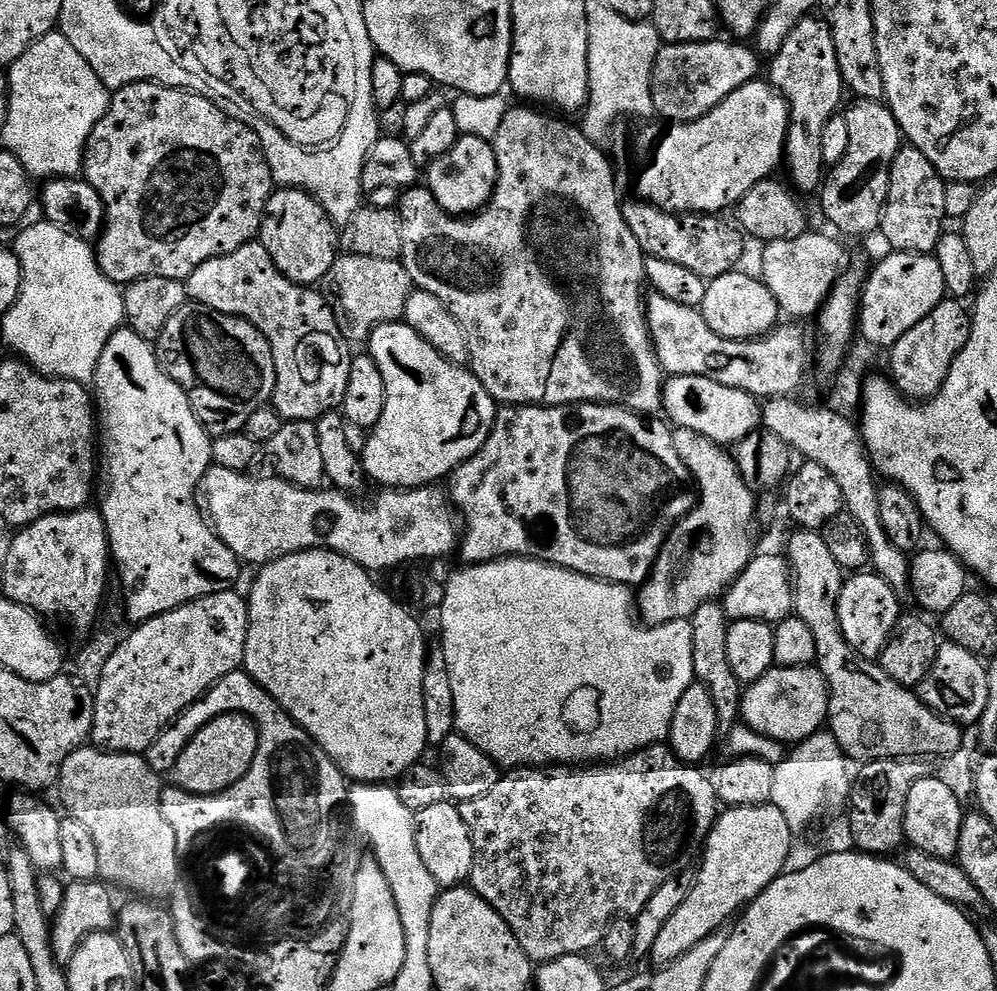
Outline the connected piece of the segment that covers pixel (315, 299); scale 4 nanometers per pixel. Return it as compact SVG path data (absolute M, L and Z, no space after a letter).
M259 242L243 244L230 254L215 256L202 262L202 266L198 266L198 270L194 270L194 274L188 276L186 287L191 303L201 304L215 312L250 322L264 335L266 342L272 347L276 367L276 385L270 404L285 421L315 422L327 412L335 412L343 405L346 386L350 382L350 366L354 352L353 349L348 349L349 341L342 331L341 321L329 297L316 292L320 290L315 287L295 284L293 280L282 275L278 266L274 266L270 254Z

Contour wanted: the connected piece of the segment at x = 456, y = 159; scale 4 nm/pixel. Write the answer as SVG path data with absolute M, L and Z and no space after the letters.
M461 135L448 152L427 165L426 186L449 216L468 218L487 208L496 187L496 155L491 143L480 136Z

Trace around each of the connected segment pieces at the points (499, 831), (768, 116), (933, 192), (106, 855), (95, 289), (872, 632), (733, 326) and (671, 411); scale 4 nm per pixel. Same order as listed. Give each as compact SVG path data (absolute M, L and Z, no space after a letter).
M657 742L649 747L639 749L623 758L617 759L615 762L600 762L595 766L520 766L509 774L501 775L498 786L493 786L487 794L482 794L482 798L474 798L473 800L465 800L459 805L462 818L466 822L466 826L470 830L472 835L472 841L474 842L474 866L472 867L472 878L470 881L470 887L472 891L478 893L483 900L487 902L493 910L504 919L510 926L510 930L518 938L518 942L522 946L522 950L526 950L526 954L534 962L547 962L549 960L557 960L563 956L579 956L581 954L591 953L591 948L601 943L604 938L604 933L608 931L608 925L613 920L617 919L621 914L639 914L646 906L646 902L650 902L650 898L654 895L659 888L667 880L675 880L692 864L692 859L699 857L703 853L707 842L708 836L712 833L712 827L715 826L718 819L718 797L716 794L716 785L713 777L708 776L704 772L699 772L699 767L685 764L677 760L674 753L672 753L671 747L665 746L663 743Z
M757 78L734 90L721 104L706 113L704 117L696 120L696 126L690 126L690 144L684 146L684 136L678 138L676 150L684 150L696 156L688 158L688 166L698 166L696 172L696 190L690 188L690 184L684 186L684 190L678 190L678 196L686 196L682 192L690 192L692 202L690 202L690 214L720 214L723 208L731 209L758 182L769 179L772 172L782 164L784 155L784 139L788 133L788 101L772 87L771 83L762 82Z
M904 146L894 158L890 182L892 185L888 191L888 201L884 207L884 217L880 219L879 226L879 231L884 232L884 240L889 244L889 249L892 252L913 252L923 256L935 253L940 237L946 228L944 220L946 221L946 194L948 189L944 177L928 161L926 154L922 154L922 150Z
M85 746L72 752L60 771L58 793L68 807L67 815L78 818L78 822L84 823L86 830L90 830L90 835L94 837L94 843L98 846L100 876L109 885L129 888L132 894L144 898L171 897L177 891L176 883L180 880L182 852L176 846L176 835L170 822L166 822L166 814L162 814L161 791L161 777L156 775L143 755L131 752L101 752L95 746Z
M47 222L39 223L40 224L34 225L33 228L25 227L23 229L25 232L17 238L16 245L14 245L14 251L20 258L20 297L7 312L3 313L4 340L16 351L13 353L15 353L17 357L23 358L27 363L31 364L36 371L44 373L45 376L63 376L66 380L88 382L96 375L98 358L102 354L106 342L116 333L116 329L125 323L124 294L121 285L104 277L102 270L96 264L93 249L89 247L85 241L81 240L78 236L72 236L66 229L58 227L57 224L49 224Z
M860 570L844 581L838 598L838 622L846 642L863 660L879 661L882 650L902 619L901 597L875 571Z
M744 270L727 272L717 280L709 283L706 290L706 298L702 305L704 321L719 336L725 336L727 340L755 340L763 338L777 327L782 313L776 304L776 299L770 294L770 290L764 284L763 279L755 275L747 276Z
M674 376L665 379L664 394L662 397L662 408L666 413L667 419L671 421L676 428L685 428L694 430L706 438L710 438L714 443L721 446L734 446L742 438L746 438L751 432L757 431L761 427L761 401L757 397L743 392L730 386L722 386L710 378L701 376Z

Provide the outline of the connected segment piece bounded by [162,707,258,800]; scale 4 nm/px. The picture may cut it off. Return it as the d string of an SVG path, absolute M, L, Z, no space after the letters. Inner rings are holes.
M224 708L221 712L215 712L215 716L209 716L205 728L196 728L188 739L184 740L184 745L178 752L178 756L182 758L180 768L174 768L162 778L180 778L184 786L192 790L202 790L202 794L206 794L206 798L212 800L214 784L222 784L222 780L234 780L246 770L254 752L254 722L258 722L256 716L244 712L241 708ZM215 728L220 728L220 736L216 732L210 732ZM217 745L222 748L214 748Z

